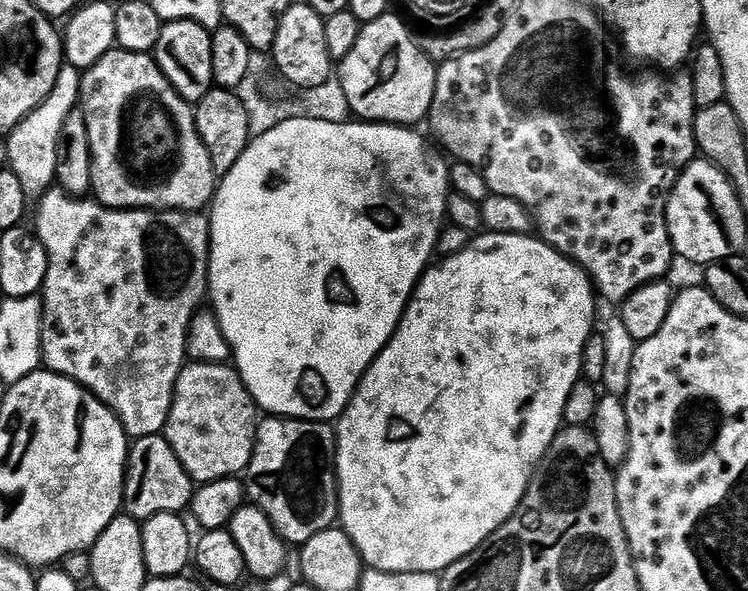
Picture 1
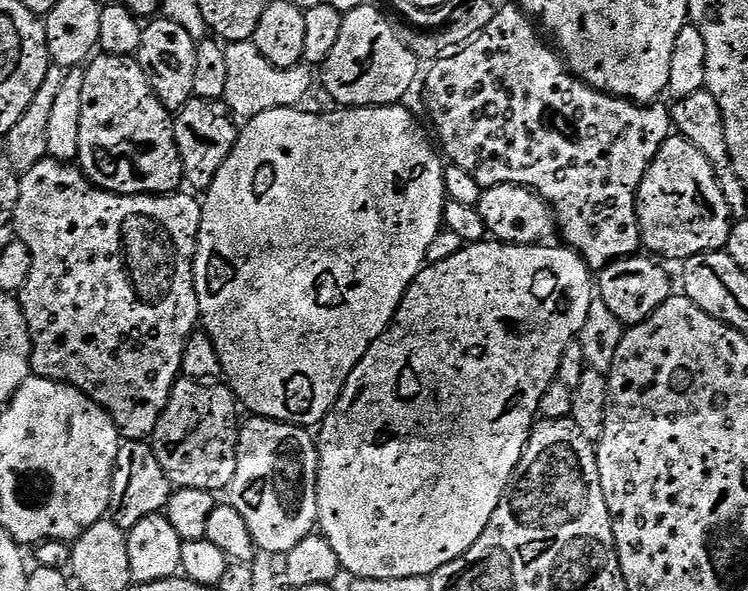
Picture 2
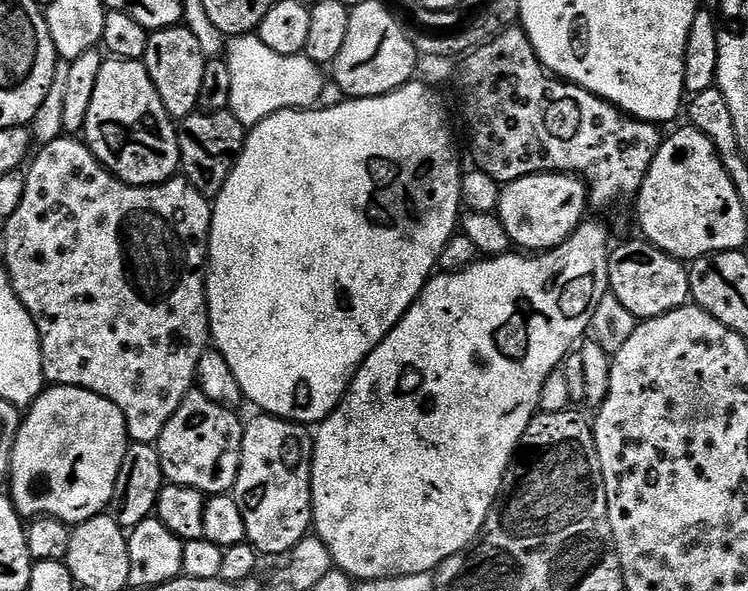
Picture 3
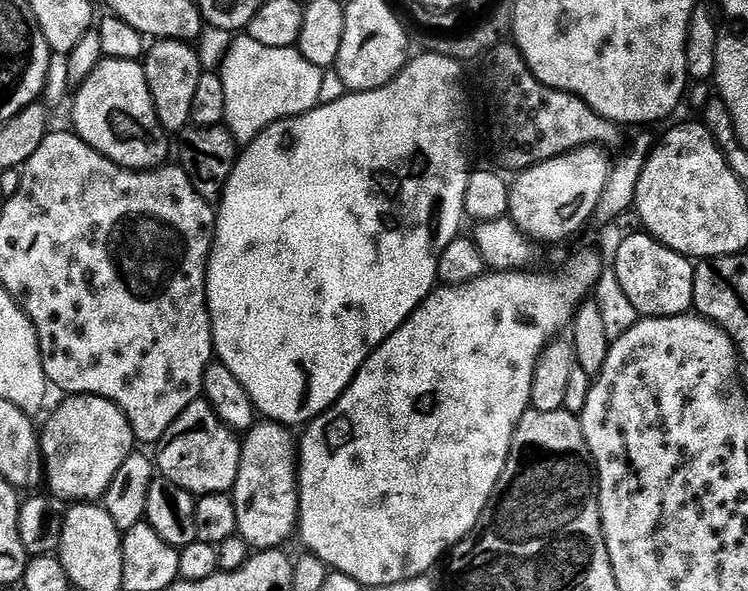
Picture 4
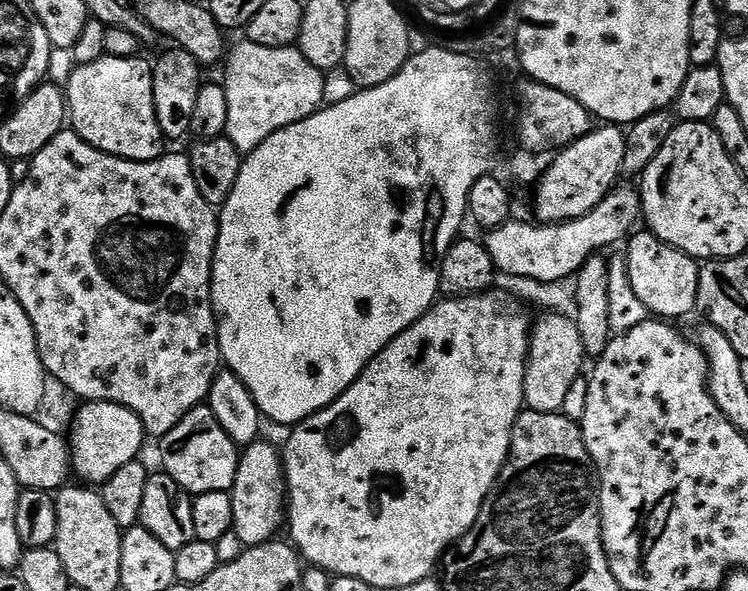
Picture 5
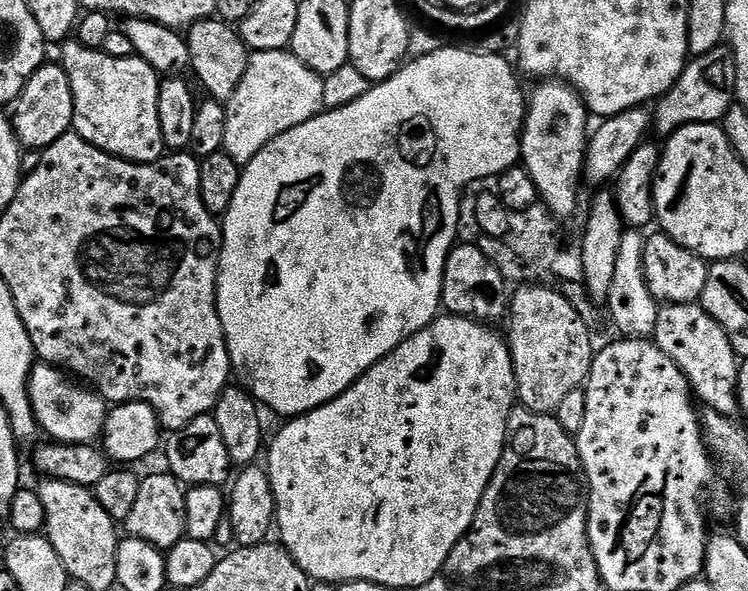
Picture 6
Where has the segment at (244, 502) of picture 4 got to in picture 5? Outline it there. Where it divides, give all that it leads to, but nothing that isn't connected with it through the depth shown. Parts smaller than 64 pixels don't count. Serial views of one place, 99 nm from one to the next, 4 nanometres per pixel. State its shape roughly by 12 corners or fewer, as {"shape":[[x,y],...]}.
{"shape":[[241,451],[232,487],[240,544],[269,543],[286,520],[281,453]]}

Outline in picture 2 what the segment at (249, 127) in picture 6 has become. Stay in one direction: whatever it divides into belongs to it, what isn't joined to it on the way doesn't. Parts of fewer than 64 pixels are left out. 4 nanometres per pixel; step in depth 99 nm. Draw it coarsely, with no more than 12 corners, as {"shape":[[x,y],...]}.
{"shape":[[252,42],[227,45],[227,101],[240,118],[295,108],[304,66],[279,68]]}

